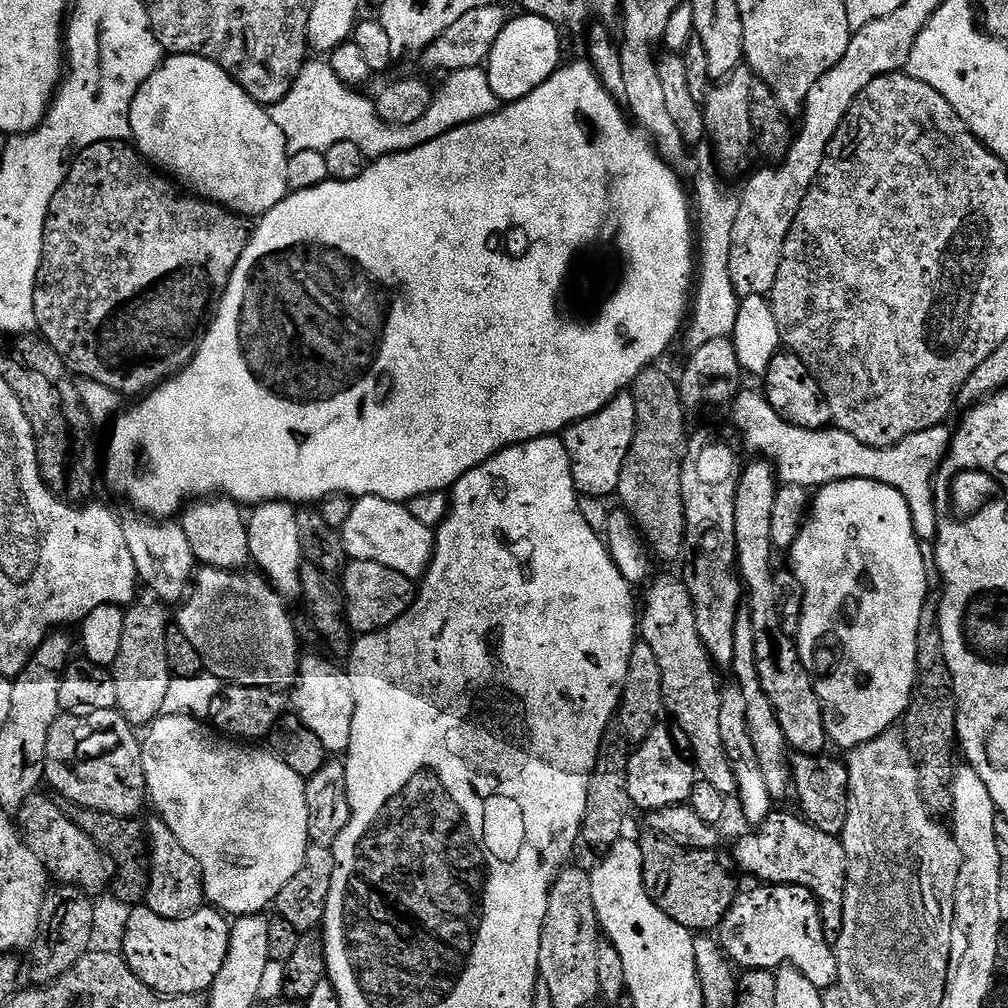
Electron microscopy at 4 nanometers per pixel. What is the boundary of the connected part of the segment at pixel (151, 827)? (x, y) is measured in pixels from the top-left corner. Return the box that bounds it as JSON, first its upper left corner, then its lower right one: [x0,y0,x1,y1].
[146,818,205,920]

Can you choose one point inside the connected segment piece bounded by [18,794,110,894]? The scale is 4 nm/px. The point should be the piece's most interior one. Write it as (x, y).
(69, 855)

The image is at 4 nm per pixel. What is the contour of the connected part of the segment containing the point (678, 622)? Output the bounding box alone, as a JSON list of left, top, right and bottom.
[638,576,738,798]

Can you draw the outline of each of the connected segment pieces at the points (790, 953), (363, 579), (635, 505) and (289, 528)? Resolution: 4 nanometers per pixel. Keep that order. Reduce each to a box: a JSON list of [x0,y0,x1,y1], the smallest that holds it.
[[718,884,840,990],[342,560,418,634],[620,366,690,560],[248,501,304,602]]

